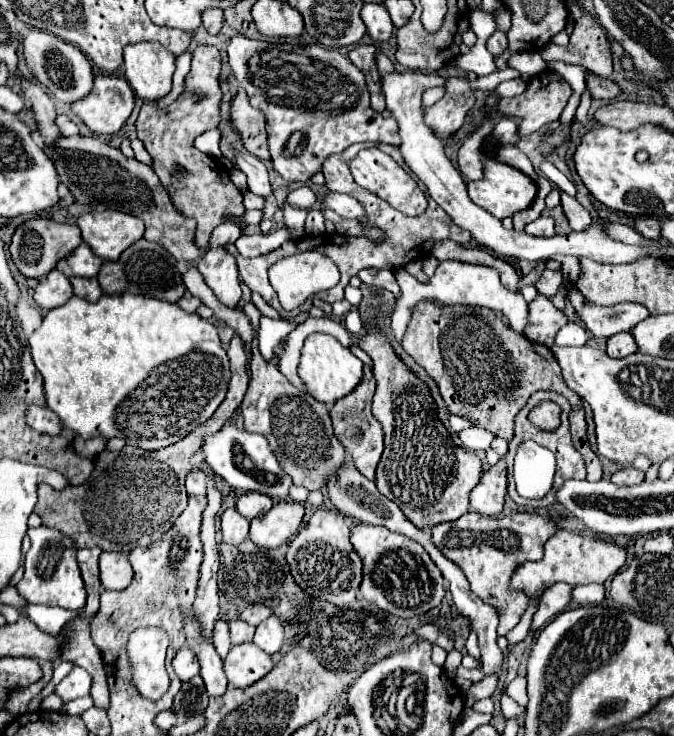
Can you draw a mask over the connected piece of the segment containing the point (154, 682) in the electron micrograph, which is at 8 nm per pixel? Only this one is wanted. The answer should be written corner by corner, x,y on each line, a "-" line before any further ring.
140,627
127,643
127,655
136,689
148,699
160,699
168,689
166,653
169,638
157,627

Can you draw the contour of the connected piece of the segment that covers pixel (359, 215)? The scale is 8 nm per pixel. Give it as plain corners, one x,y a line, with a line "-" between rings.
326,191
324,199
322,199
322,207
336,211
344,219
358,219
358,221
364,219
364,209
360,207
360,203
344,193

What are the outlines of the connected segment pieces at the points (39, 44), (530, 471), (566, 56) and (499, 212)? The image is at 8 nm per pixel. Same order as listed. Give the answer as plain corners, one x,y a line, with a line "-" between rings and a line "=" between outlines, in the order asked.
32,29
24,37
24,59
30,69
30,73
58,99
64,103
76,103
84,97
88,97
90,89
94,87
94,73
90,61
84,57
82,51
78,51
74,45
62,41
60,37
54,37
52,33
=
522,441
514,457
516,491
526,499
542,499
554,479
554,453
534,441
=
588,13
576,23
576,29
570,35
570,43
566,47
546,45
540,55
546,63
564,61
582,65
600,77
612,73
612,53
606,41
606,31
=
484,149
484,155
486,155
486,163
484,163
484,179
480,181
468,181
468,189
470,189
470,199
488,209
494,217
512,217
514,213
526,209
536,193
538,193
538,187
536,187
536,181
532,177
528,177
526,173
522,173
520,169
516,167
510,167
506,163
500,163
494,159
492,155
492,149

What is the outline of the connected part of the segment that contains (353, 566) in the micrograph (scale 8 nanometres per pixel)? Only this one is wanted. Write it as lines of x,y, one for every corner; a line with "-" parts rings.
318,509
310,517
308,525
288,545
286,561
290,565
290,573
294,581
310,597
324,599
334,605
342,605
342,603
350,605
352,601
356,601
356,593
362,583
362,559
354,553
354,547
350,543
350,527
342,513

